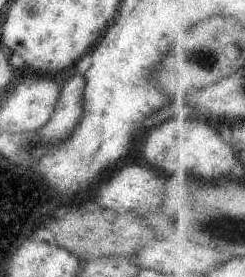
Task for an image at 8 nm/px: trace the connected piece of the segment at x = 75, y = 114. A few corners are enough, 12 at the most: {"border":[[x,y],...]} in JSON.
{"border":[[86,79],[65,82],[52,118],[38,131],[56,144],[74,131],[82,117]]}

